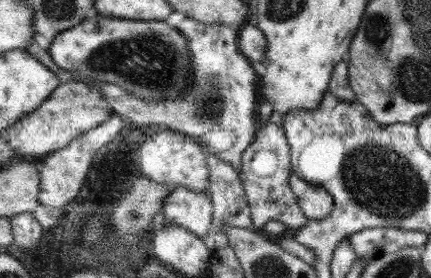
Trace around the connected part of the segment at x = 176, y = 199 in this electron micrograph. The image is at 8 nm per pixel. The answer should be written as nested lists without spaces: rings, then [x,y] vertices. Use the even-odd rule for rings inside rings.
[[[176,186],[163,203],[163,212],[155,226],[179,224],[203,238],[211,228],[213,204],[207,194]]]

